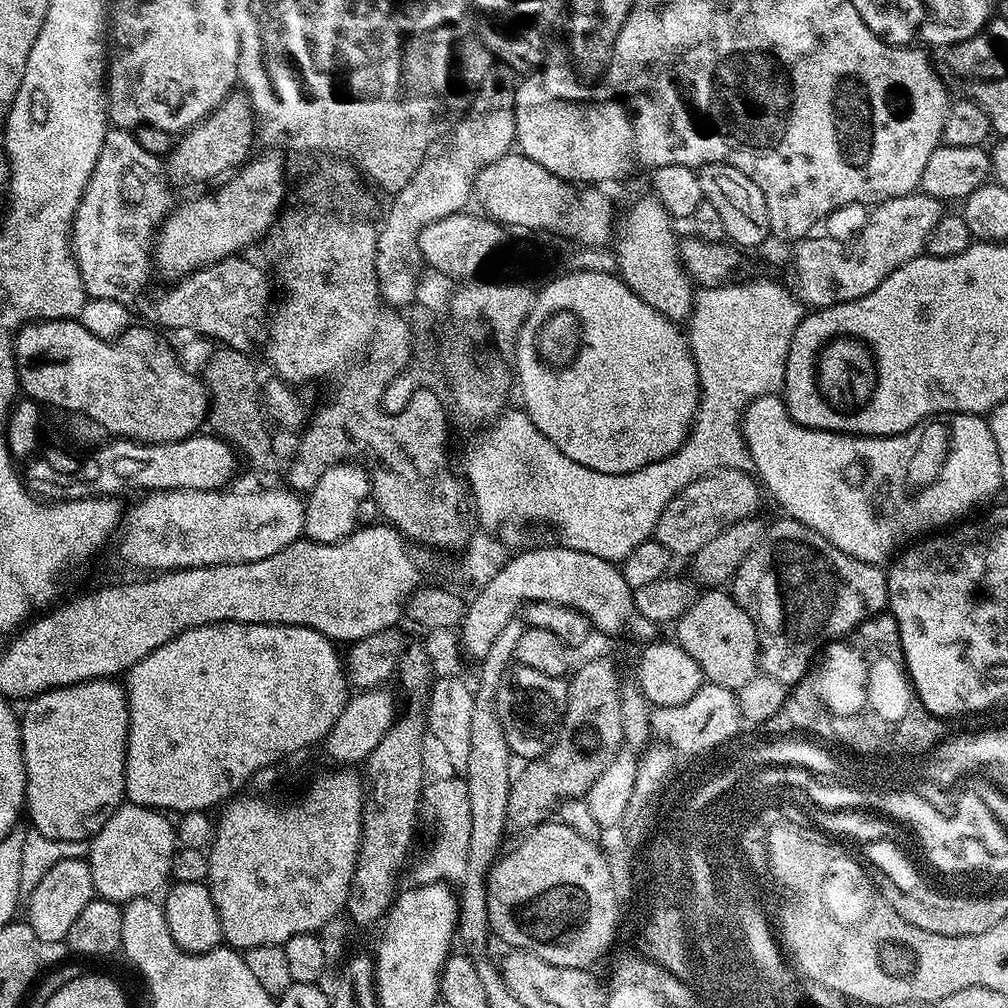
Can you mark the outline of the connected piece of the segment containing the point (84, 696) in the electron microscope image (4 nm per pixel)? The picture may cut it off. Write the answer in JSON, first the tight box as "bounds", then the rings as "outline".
{"bounds":[20,678,128,840],"outline":[[[112,678],[103,680],[87,680],[81,684],[71,684],[65,688],[55,688],[42,692],[27,701],[28,713],[23,713],[20,720],[20,741],[24,747],[24,765],[26,766],[26,816],[32,819],[31,827],[45,835],[46,838],[58,840],[87,840],[96,835],[97,830],[114,814],[114,810],[125,803],[124,767],[126,766],[126,750],[128,749],[128,693],[123,683]]]}

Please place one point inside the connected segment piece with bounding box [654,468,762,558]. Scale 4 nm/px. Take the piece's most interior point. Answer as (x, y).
(711, 503)

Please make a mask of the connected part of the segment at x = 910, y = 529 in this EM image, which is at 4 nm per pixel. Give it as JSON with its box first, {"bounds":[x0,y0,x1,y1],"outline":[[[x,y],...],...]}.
{"bounds":[740,394,1005,565],"outline":[[[773,394],[759,396],[754,402],[748,404],[748,407],[744,409],[744,418],[740,422],[740,429],[744,431],[744,441],[750,450],[755,475],[758,477],[759,483],[766,489],[767,495],[769,492],[776,499],[777,506],[784,511],[781,513],[785,517],[810,526],[810,530],[825,536],[834,546],[838,546],[838,550],[842,550],[867,564],[883,565],[885,562],[891,561],[909,542],[963,521],[967,517],[964,515],[975,504],[980,504],[987,496],[994,495],[1005,483],[1002,478],[1002,462],[998,454],[998,446],[994,446],[994,434],[990,434],[987,419],[983,415],[971,412],[949,412],[943,419],[929,418],[923,424],[915,424],[910,430],[899,432],[896,436],[847,436],[845,432],[827,432],[817,428],[807,428],[794,422],[783,399],[779,395]]]}

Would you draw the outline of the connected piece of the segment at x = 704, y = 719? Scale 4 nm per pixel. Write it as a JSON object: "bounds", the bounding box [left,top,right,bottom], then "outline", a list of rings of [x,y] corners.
{"bounds":[651,682,736,756],"outline":[[[707,682],[701,684],[699,690],[690,698],[690,702],[682,702],[682,706],[653,707],[651,709],[651,735],[657,741],[666,742],[675,751],[690,756],[701,756],[709,749],[709,744],[723,740],[736,726],[736,707],[733,701],[736,692],[717,684]]]}

